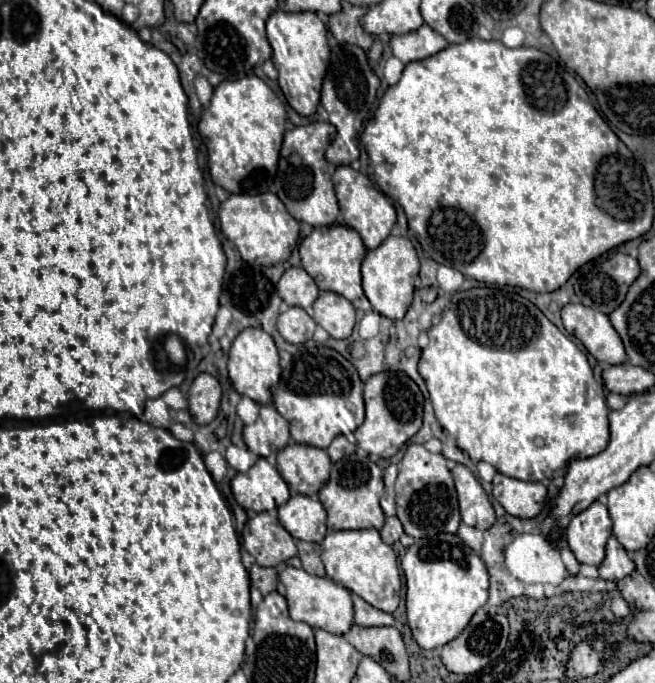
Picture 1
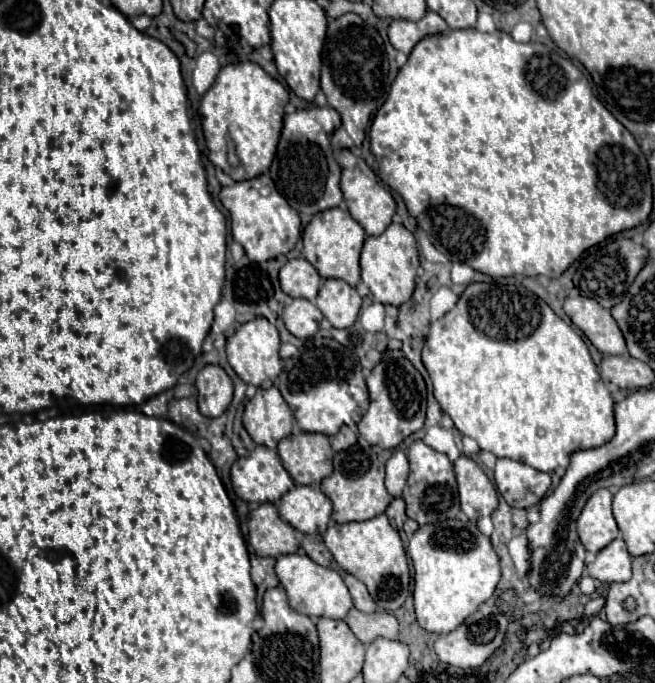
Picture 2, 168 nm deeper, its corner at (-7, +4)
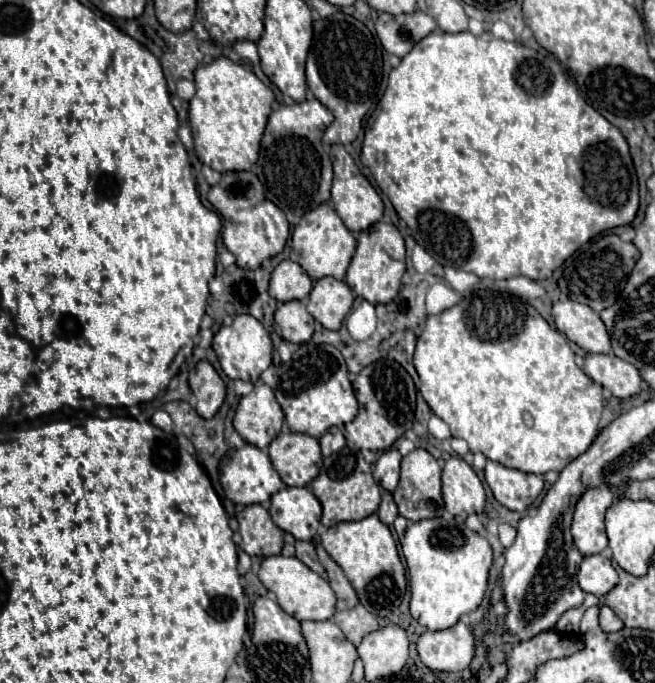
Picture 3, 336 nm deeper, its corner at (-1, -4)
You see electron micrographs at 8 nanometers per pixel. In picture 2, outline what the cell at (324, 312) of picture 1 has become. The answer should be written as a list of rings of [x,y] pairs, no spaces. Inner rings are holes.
[[[329,278],[319,288],[317,308],[335,328],[351,328],[361,308],[361,296],[347,282]]]

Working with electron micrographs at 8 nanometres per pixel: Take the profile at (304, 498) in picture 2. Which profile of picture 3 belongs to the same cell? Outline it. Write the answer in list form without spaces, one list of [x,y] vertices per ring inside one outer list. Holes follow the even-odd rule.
[[[285,486],[271,498],[271,518],[273,522],[291,532],[297,540],[313,540],[321,522],[321,504],[315,494],[301,486]]]

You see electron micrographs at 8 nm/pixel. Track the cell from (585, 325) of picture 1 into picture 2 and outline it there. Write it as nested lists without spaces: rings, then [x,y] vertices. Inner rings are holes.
[[[567,298],[565,314],[603,356],[627,352],[625,338],[611,312],[591,302],[591,298]]]

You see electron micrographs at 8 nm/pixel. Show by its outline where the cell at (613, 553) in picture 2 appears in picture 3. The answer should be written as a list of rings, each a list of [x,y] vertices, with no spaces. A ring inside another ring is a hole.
[[[595,554],[583,558],[577,572],[577,584],[583,592],[605,596],[617,582],[619,576],[611,566],[611,558],[607,554]]]

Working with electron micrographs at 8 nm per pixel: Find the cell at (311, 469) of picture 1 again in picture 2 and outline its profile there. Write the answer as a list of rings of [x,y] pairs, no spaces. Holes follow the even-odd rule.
[[[291,434],[279,442],[277,450],[295,484],[319,486],[333,472],[333,448],[323,434]]]

